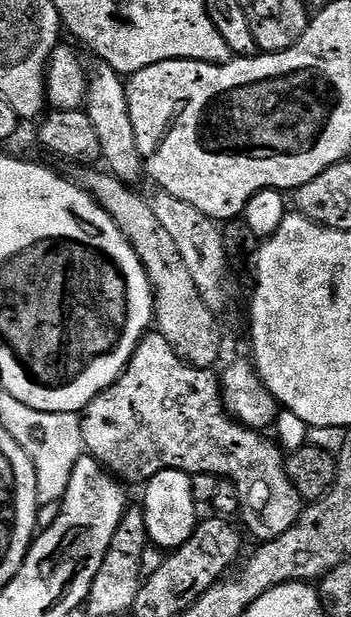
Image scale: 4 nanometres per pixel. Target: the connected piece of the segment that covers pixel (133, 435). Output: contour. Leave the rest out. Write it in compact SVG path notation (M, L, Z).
M147 334L138 345L136 351L133 353L132 359L126 365L125 371L118 377L112 385L109 386L98 397L94 398L84 410L82 417L82 443L85 452L91 457L95 457L100 462L102 468L109 471L119 482L127 483L126 481L140 481L140 483L147 483L158 473L165 469L175 469L184 474L193 475L196 473L210 473L213 477L225 479L232 482L236 491L239 493L239 507L240 507L240 521L244 526L246 524L245 532L252 536L258 537L259 542L274 541L280 535L284 535L284 531L288 531L300 519L304 508L302 496L296 491L296 487L292 487L292 479L288 479L286 474L286 457L283 450L279 448L273 440L265 441L263 434L256 429L249 429L246 425L241 425L235 421L226 411L225 404L222 399L222 386L219 378L215 376L209 369L194 368L187 365L183 360L175 355L174 350L170 346L164 344L160 345L160 339L157 334Z

